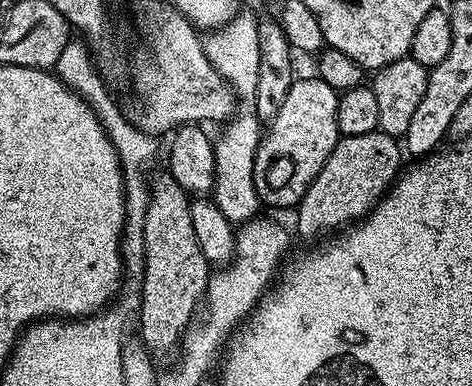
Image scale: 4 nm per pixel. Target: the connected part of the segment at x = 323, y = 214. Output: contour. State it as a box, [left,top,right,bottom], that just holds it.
[294,130,401,240]

